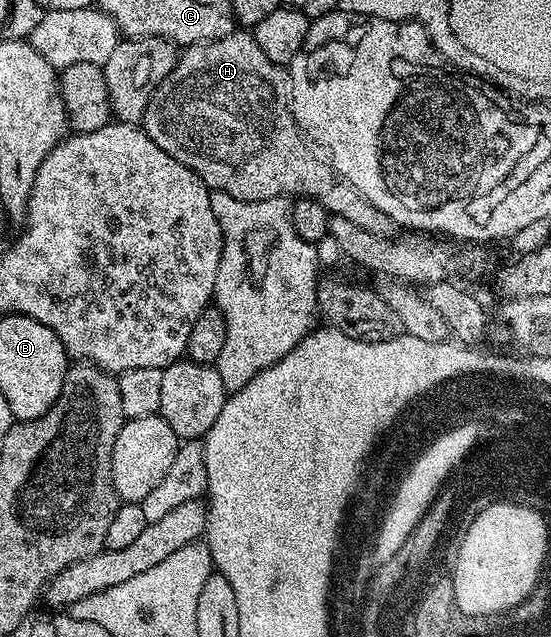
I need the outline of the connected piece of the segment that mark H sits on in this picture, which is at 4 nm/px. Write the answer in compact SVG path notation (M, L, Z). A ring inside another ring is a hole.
M235 32L215 42L198 42L178 55L178 63L154 89L140 123L141 129L168 156L180 160L211 191L219 190L242 201L272 200L273 197L314 198L331 216L352 220L366 232L391 233L396 223L380 212L368 196L364 196L344 176L334 171L325 157L317 158L302 129L296 124L290 108L290 71L272 64L256 44L253 33Z

